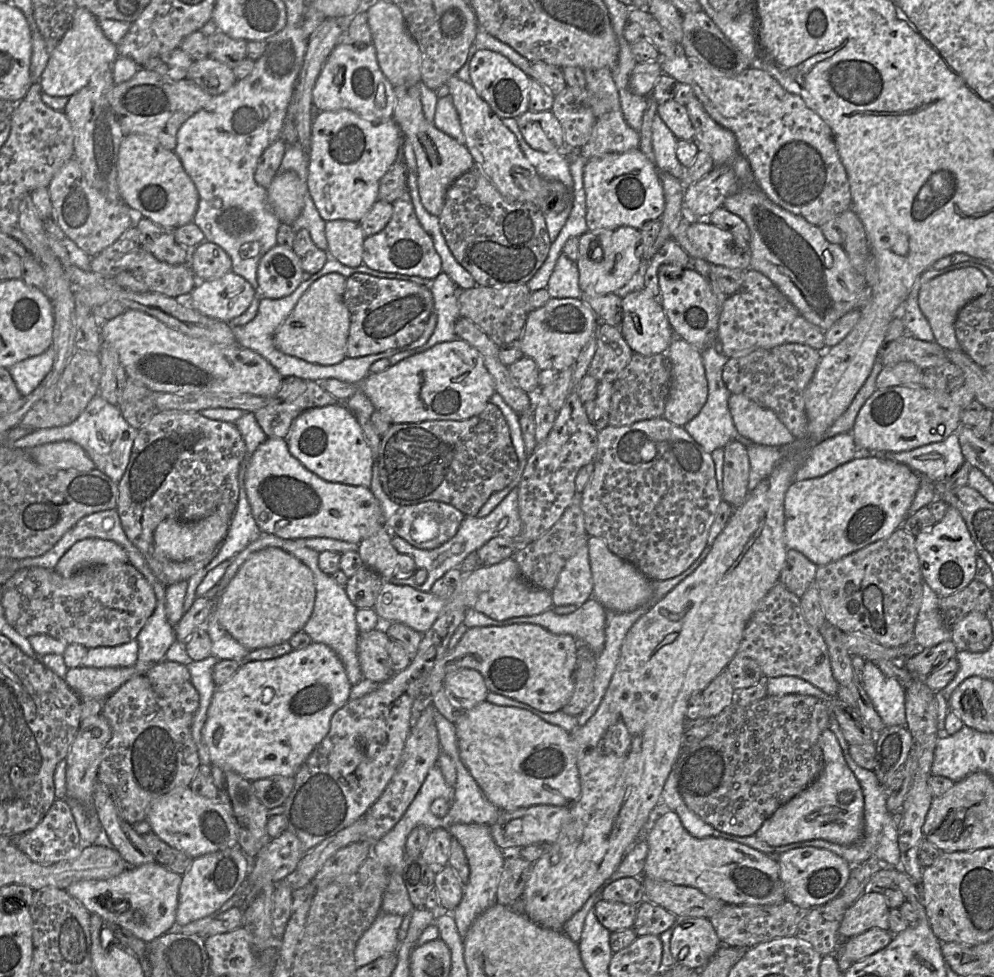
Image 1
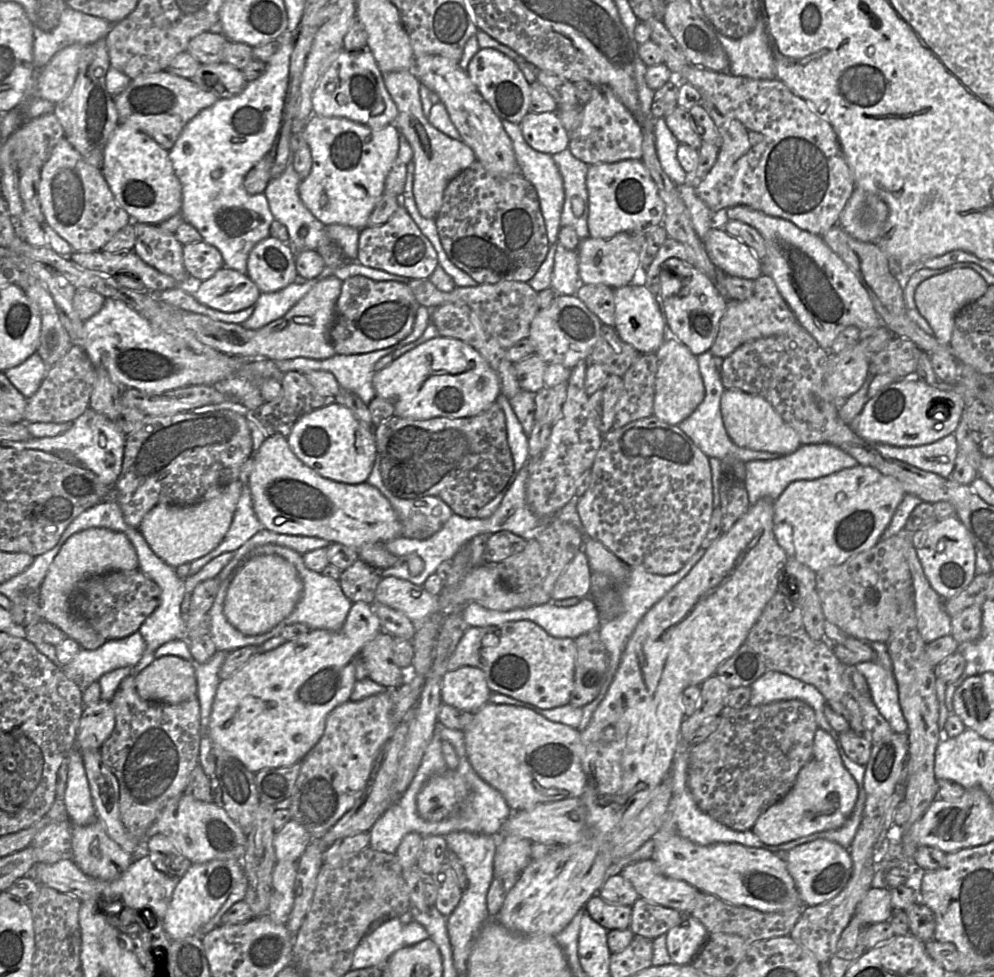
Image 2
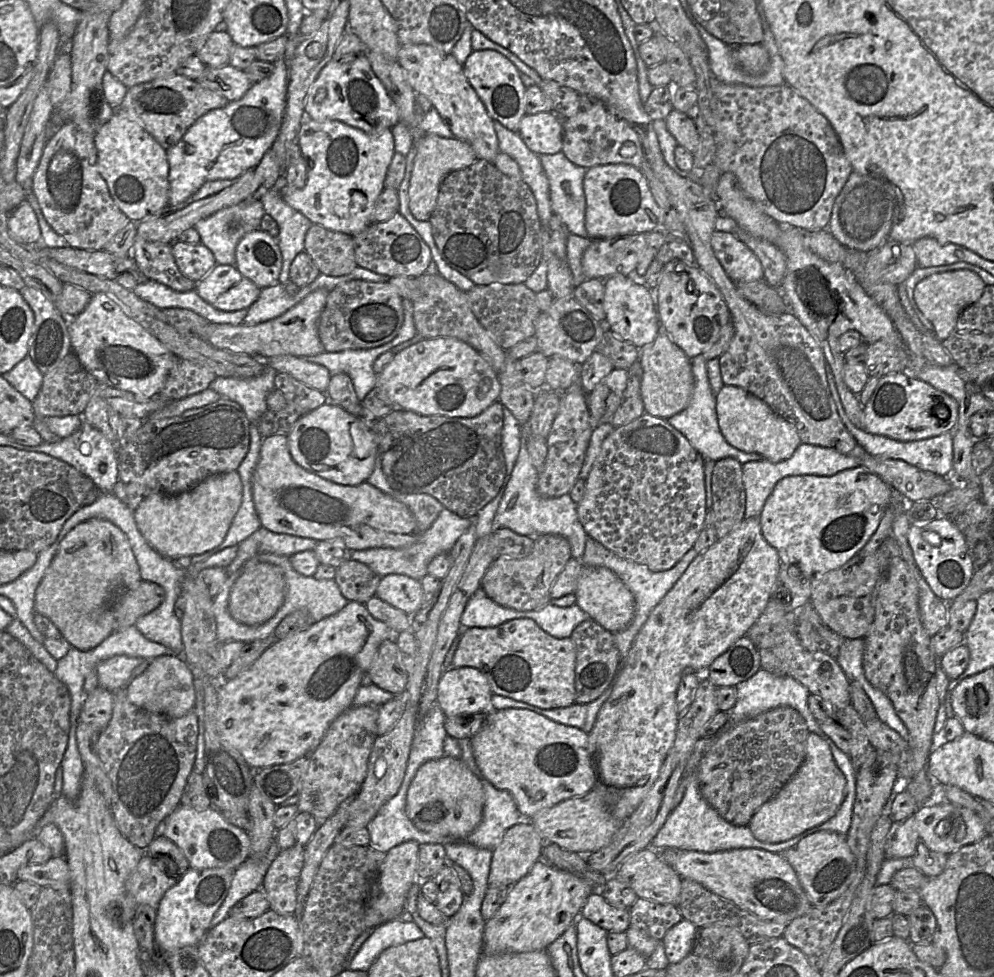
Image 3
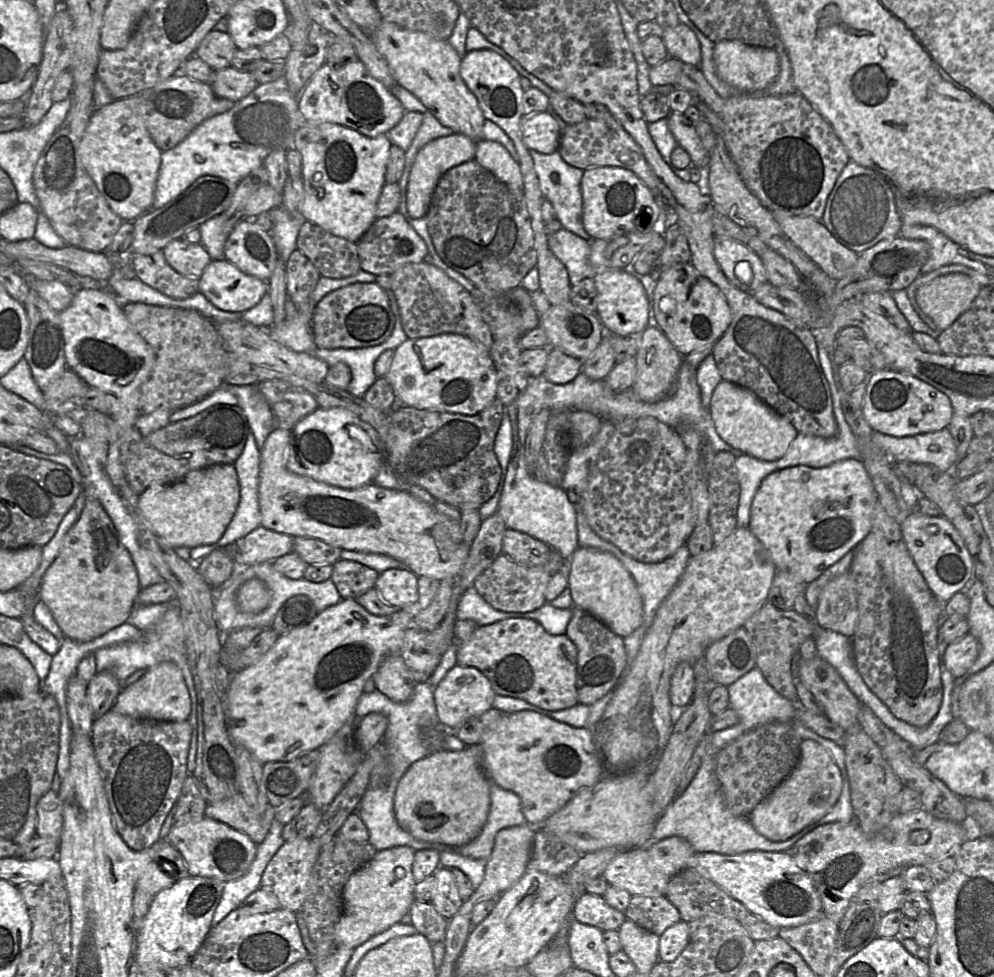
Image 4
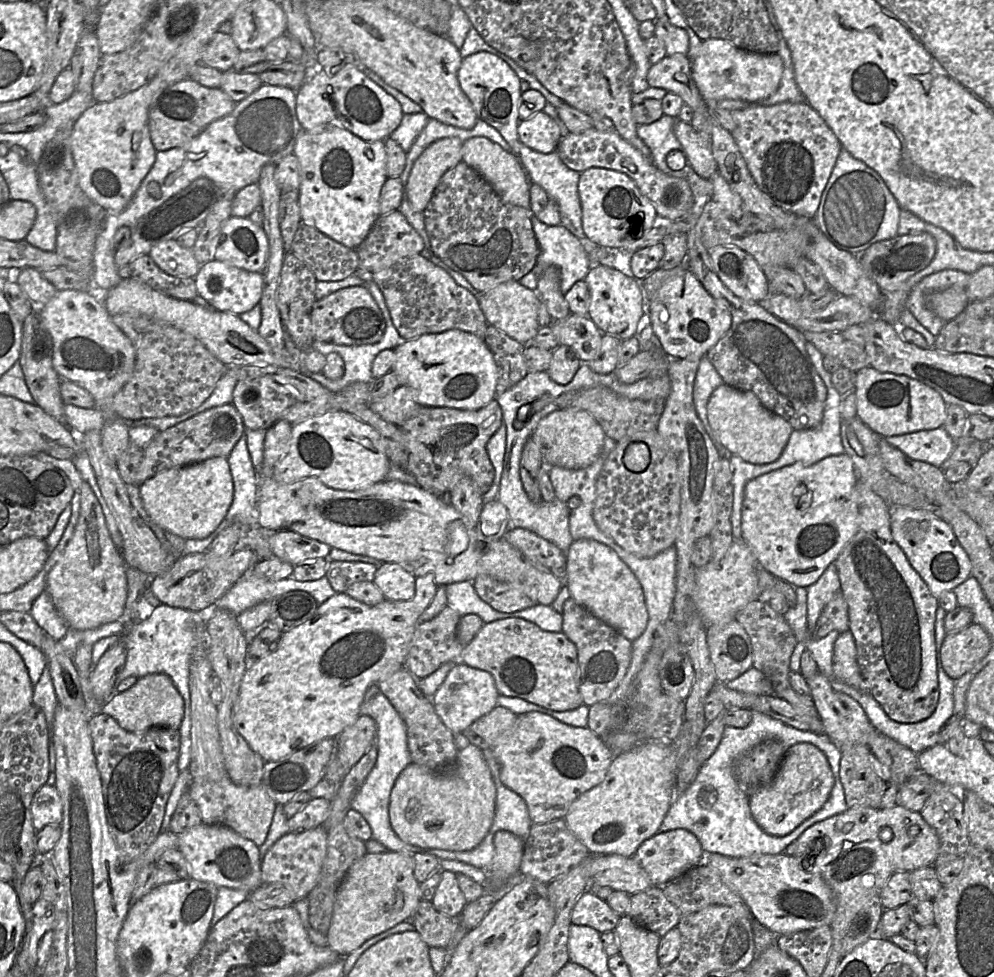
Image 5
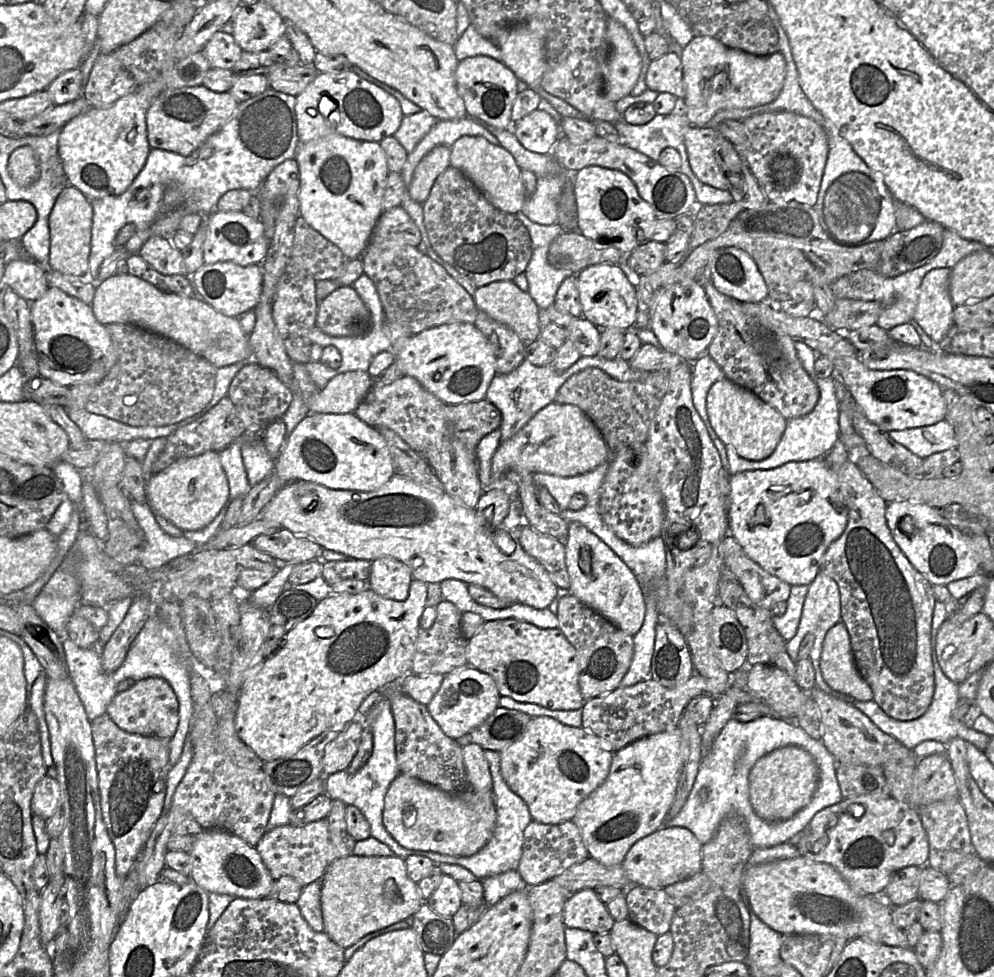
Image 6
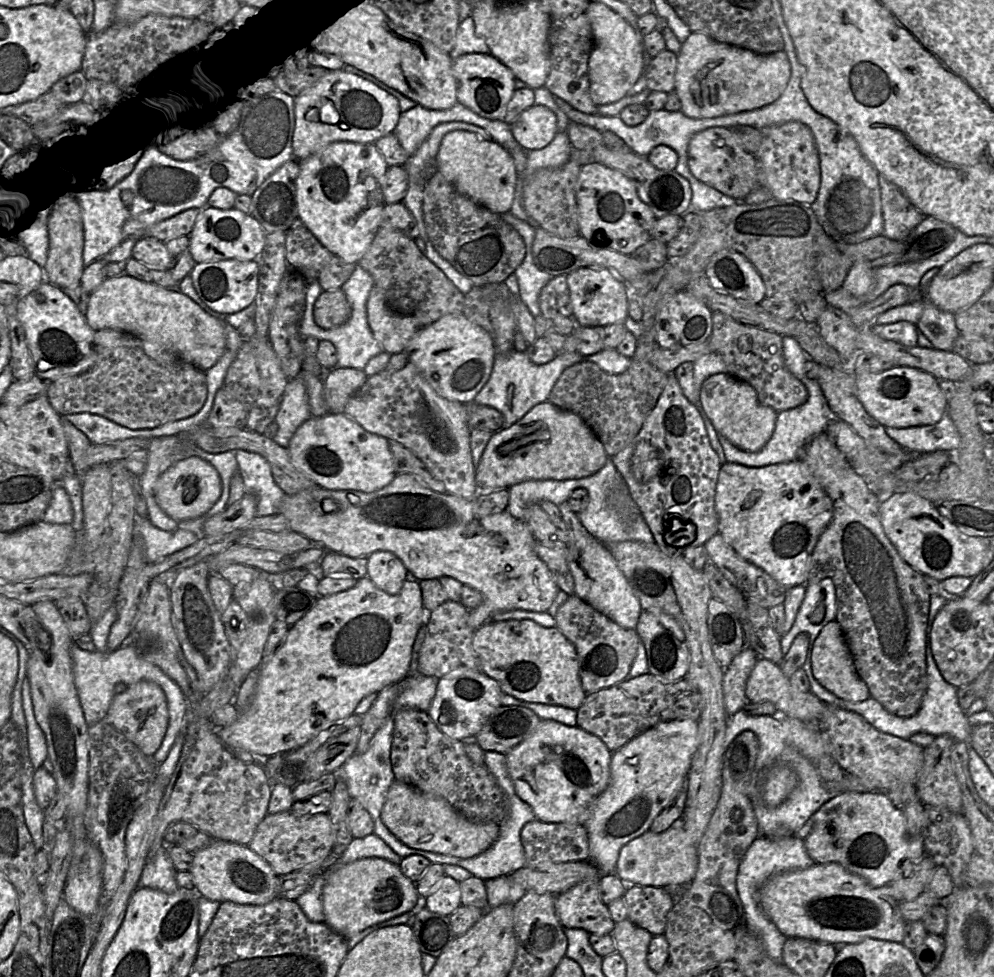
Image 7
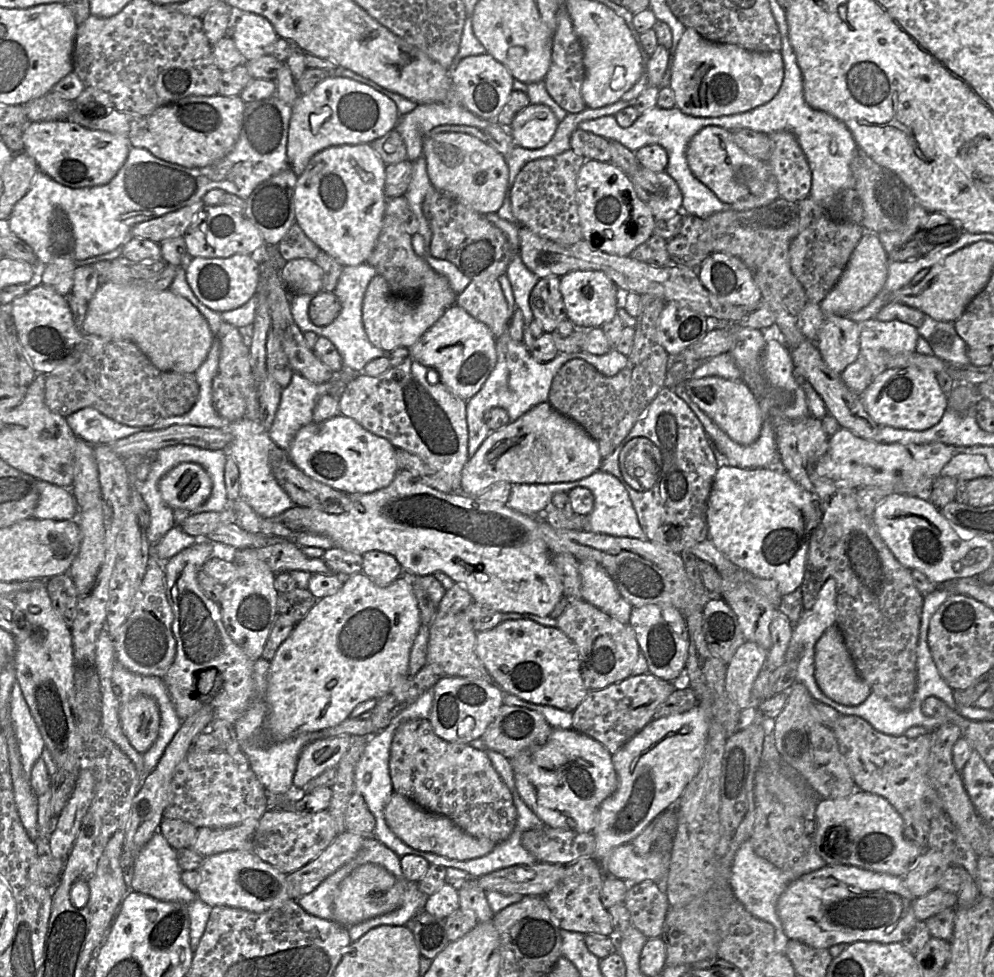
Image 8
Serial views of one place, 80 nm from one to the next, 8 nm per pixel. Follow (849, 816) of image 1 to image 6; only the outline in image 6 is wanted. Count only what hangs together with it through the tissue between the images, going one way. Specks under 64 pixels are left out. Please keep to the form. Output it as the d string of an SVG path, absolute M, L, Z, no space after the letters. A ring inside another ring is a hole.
M795 745L778 748L757 760L749 772L751 806L766 821L786 820L808 804L818 778L818 767L809 752Z

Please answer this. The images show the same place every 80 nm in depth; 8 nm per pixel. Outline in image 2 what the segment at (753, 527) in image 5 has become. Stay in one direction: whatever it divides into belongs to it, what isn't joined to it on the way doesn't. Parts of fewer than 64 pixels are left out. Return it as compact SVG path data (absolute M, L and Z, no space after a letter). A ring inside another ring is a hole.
M861 464L817 479L795 480L773 501L774 536L787 557L818 572L875 545L905 495L897 480Z

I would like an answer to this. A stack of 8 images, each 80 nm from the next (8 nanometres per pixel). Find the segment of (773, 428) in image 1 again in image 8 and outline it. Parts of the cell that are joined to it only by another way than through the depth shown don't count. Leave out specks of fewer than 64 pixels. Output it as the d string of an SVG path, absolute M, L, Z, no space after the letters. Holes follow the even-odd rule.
M718 376L700 379L692 377L687 379L684 385L691 400L733 441L749 445L757 440L763 425L762 413L758 398L743 381L728 380Z

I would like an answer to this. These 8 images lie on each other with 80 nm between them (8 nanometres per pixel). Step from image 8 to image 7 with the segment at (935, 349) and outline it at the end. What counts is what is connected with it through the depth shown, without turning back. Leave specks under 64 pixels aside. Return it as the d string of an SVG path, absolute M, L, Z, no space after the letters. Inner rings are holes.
M924 301L916 328L931 342L932 348L943 351L952 351L954 342L960 335L954 314L940 310L928 301Z

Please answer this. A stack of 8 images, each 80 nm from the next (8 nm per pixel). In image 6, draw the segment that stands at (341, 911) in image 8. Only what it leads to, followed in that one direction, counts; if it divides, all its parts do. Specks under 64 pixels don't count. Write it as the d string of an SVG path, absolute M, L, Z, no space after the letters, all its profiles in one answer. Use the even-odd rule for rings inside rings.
M396 855L339 858L328 864L322 877L323 932L346 949L367 934L413 916L422 902L417 883L407 875L405 859Z

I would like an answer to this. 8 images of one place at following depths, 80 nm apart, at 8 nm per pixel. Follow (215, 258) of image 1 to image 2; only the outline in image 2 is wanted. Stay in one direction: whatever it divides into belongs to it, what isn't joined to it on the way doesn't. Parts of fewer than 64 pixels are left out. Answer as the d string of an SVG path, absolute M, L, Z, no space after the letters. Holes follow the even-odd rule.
M205 241L183 245L183 264L195 278L206 280L224 266L220 251Z

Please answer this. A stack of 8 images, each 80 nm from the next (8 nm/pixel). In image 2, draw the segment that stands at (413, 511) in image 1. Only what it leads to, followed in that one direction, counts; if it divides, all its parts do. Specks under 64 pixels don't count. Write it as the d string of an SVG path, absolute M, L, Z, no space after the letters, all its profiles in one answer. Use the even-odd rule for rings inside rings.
M379 458L367 482L389 500L401 524L403 537L427 539L438 532L453 514L452 509L436 496L403 499L394 495L382 480Z

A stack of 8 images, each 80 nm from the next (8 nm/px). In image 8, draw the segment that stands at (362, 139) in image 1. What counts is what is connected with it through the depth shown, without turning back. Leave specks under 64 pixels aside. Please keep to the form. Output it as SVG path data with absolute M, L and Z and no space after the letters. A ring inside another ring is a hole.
M340 145L326 148L314 155L298 177L294 201L296 223L325 253L344 266L367 262L382 230L389 199L385 194L386 164L372 145Z

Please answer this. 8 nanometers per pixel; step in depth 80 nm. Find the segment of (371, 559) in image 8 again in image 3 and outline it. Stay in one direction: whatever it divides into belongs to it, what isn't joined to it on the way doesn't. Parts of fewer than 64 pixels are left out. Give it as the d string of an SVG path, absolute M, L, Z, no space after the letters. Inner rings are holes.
M387 574L381 577L375 595L408 616L414 615L423 607L420 581L403 574Z

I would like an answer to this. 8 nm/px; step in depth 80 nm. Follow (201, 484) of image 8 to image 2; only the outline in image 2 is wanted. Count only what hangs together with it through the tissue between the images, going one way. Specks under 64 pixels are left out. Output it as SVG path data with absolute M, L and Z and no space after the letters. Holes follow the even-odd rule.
M235 480L211 487L196 504L188 506L158 504L142 519L139 531L152 551L173 568L191 563L215 549L232 523L241 495L242 483Z

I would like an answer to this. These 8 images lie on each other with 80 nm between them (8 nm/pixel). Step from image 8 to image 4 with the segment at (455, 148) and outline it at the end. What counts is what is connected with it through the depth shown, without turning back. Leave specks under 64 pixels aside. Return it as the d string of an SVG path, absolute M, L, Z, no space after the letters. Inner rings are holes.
M492 140L477 141L474 160L503 182L515 196L524 196L520 167L502 144Z

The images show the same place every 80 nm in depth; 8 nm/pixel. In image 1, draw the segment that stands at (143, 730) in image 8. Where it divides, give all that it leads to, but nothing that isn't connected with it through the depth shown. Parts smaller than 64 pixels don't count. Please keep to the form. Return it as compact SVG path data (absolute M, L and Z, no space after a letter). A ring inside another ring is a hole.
M167 659L150 666L145 676L159 695L177 694L182 684L191 681L186 665Z

